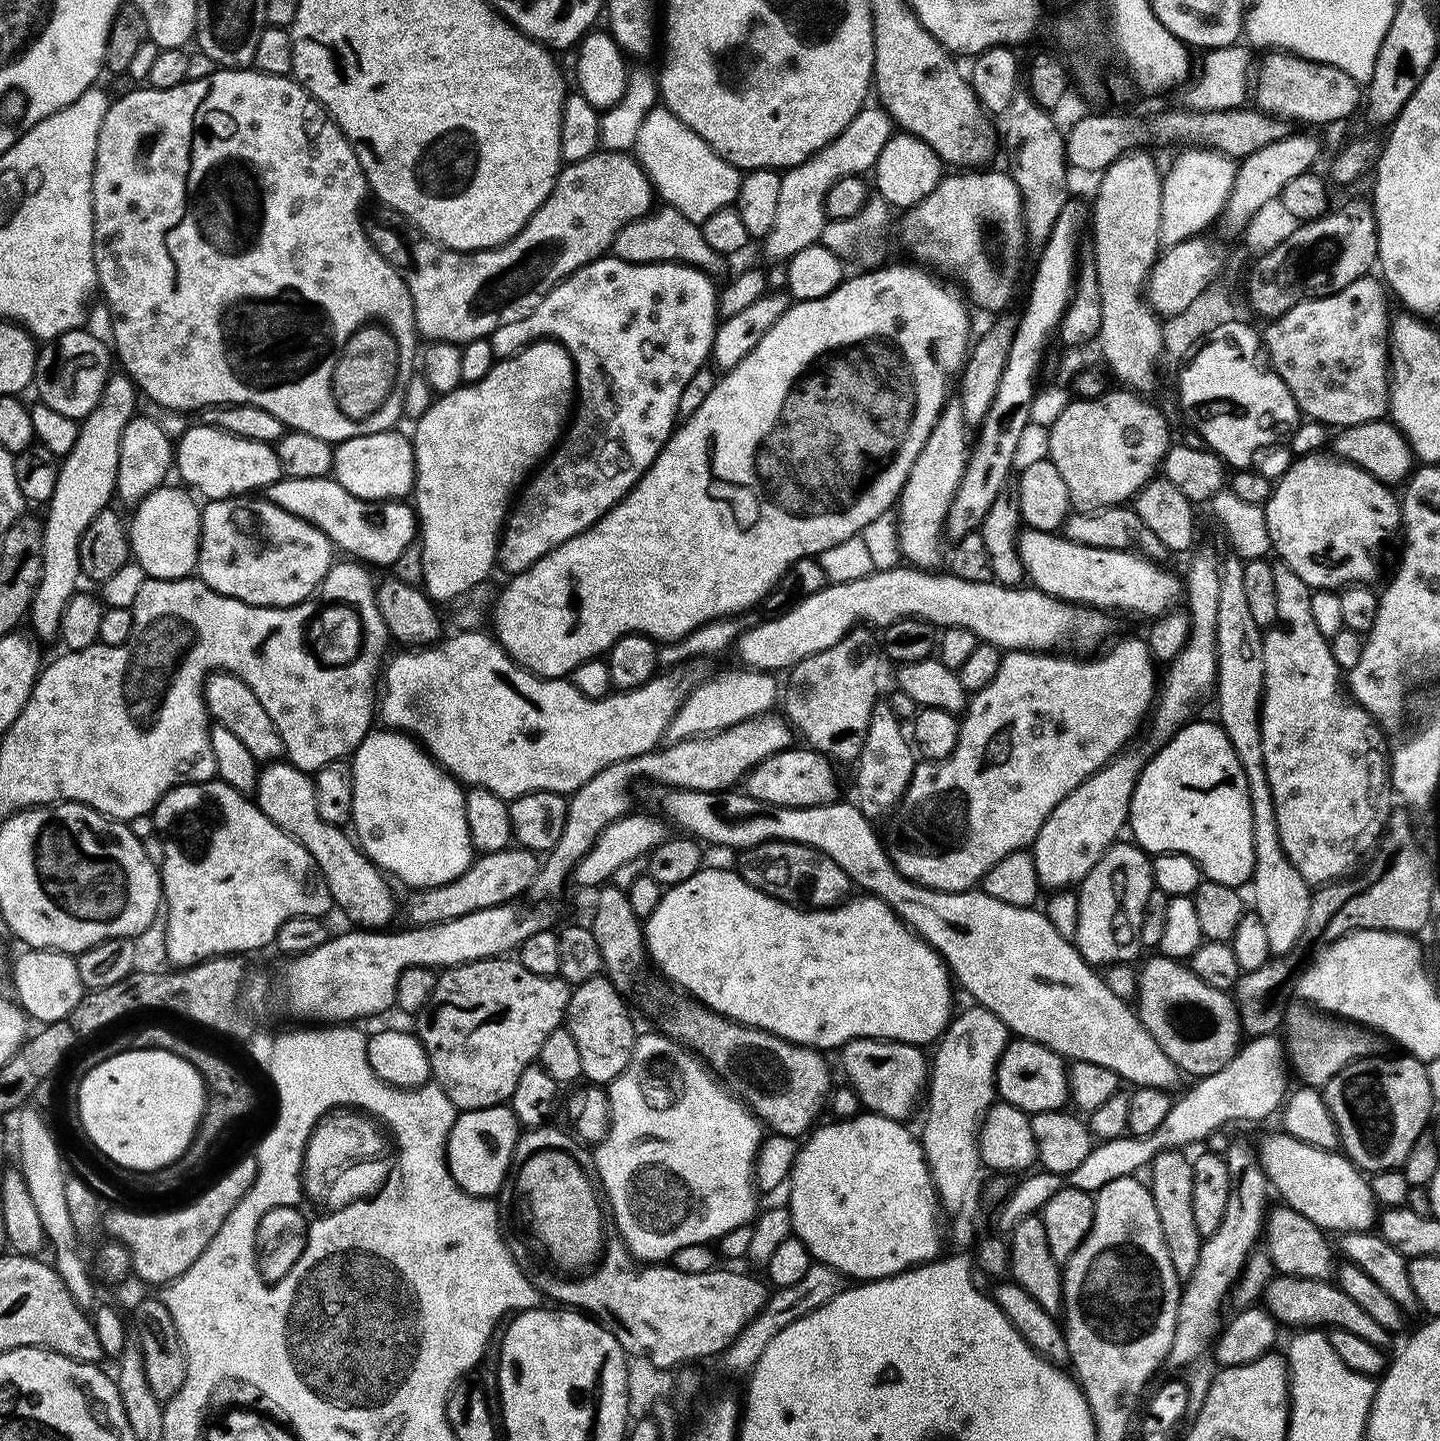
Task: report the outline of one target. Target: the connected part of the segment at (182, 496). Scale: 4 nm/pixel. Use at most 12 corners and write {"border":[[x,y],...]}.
{"border":[[183,487],[135,505],[130,552],[153,580],[196,572],[200,510]]}

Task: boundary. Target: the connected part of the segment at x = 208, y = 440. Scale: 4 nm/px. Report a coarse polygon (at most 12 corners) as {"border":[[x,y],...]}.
{"border":[[193,423],[174,468],[205,501],[281,479],[275,447]]}

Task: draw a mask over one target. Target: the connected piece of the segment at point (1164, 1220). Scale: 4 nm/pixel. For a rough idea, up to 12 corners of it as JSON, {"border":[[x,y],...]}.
{"border":[[1161,1149],[1148,1185],[1180,1279],[1197,1265],[1193,1166]]}

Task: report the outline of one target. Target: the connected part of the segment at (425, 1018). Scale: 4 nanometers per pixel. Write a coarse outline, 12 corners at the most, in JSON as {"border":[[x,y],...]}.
{"border":[[516,958],[443,969],[415,1017],[460,1112],[511,1101],[570,986]]}

